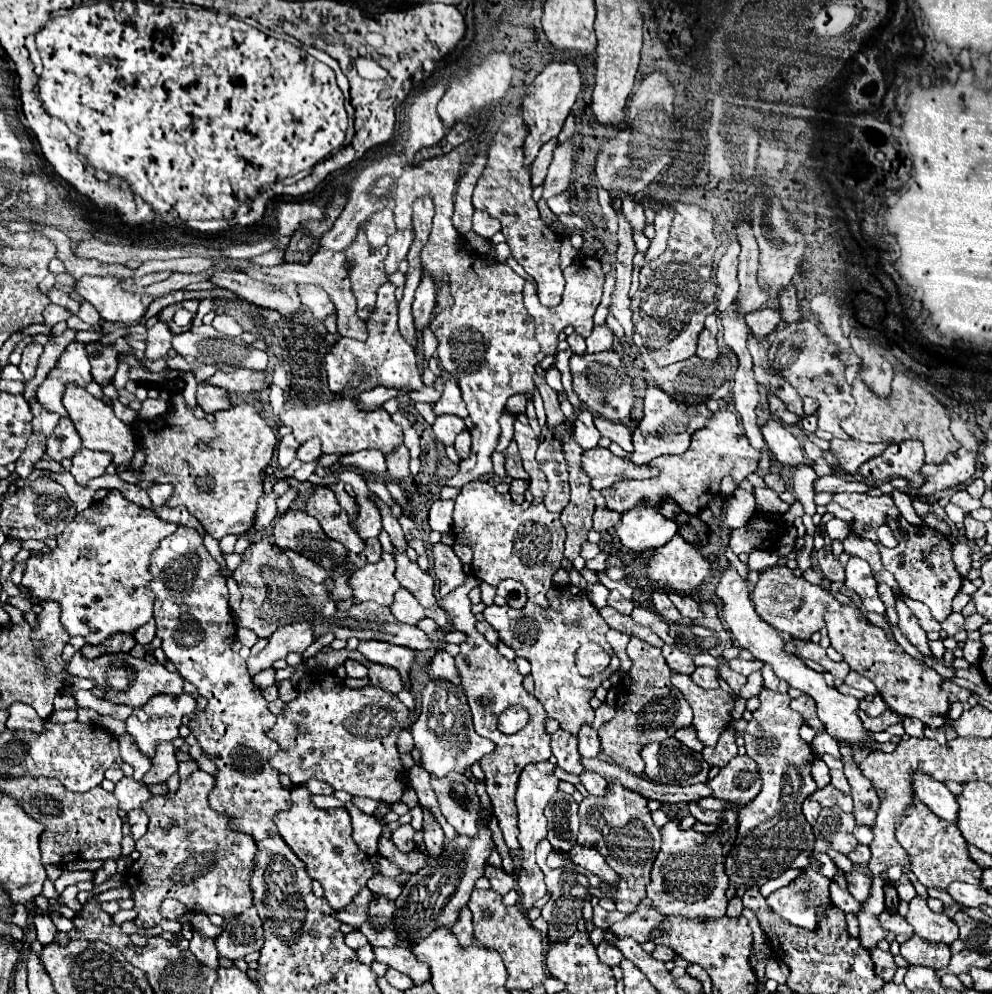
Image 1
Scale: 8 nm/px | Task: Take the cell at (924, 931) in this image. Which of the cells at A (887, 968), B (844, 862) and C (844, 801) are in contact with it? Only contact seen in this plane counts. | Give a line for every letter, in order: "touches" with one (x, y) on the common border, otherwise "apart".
A: apart
B: apart
C: apart

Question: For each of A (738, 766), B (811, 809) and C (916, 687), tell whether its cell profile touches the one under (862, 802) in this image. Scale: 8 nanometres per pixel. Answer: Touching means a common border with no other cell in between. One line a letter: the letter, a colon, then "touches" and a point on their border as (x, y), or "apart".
A: apart
B: apart
C: apart

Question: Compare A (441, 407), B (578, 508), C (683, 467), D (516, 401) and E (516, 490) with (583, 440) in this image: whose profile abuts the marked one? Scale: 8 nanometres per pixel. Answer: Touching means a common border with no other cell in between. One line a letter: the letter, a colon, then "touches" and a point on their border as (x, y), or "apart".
A: apart
B: touches (576, 442)
C: apart
D: apart
E: apart

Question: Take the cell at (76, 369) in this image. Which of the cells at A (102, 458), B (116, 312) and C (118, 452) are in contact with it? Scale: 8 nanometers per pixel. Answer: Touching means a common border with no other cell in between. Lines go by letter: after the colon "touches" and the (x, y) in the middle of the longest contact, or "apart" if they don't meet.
A: apart
B: apart
C: touches (64, 394)

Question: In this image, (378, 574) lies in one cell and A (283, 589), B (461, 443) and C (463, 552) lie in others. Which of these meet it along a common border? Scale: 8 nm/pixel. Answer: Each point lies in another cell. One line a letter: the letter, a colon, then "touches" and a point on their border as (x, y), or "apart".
A: touches (376, 603)
B: apart
C: apart

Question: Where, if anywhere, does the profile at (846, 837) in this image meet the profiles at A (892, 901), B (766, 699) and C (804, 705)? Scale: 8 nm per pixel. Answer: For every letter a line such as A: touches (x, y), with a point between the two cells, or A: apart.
A: apart
B: touches (815, 838)
C: apart

